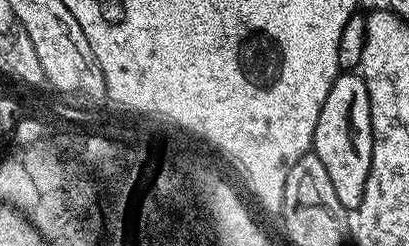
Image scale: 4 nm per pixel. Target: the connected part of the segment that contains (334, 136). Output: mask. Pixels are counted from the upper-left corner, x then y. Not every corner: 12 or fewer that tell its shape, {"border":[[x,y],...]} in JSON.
{"border":[[359,72],[334,79],[314,127],[346,210],[372,162],[370,95]]}

